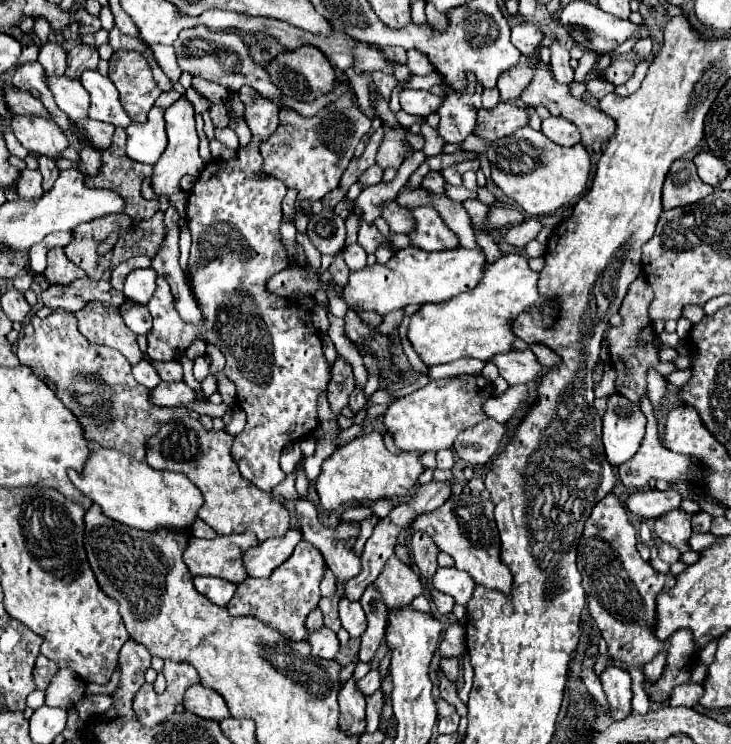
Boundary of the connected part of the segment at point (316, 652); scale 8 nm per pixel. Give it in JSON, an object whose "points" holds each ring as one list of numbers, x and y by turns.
{"points":[[319,628,319,630,307,630,307,642,311,644,311,652,313,656,319,656,319,658,327,658,331,660,337,650,339,650,339,640,337,640,337,634,331,630,331,628]]}

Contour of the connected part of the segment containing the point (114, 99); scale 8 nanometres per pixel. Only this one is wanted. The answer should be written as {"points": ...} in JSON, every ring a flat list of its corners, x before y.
{"points":[[85,70,79,80,91,96,89,118,113,124,115,128,127,128,131,124,119,102,119,92,107,76,99,74,99,70]]}

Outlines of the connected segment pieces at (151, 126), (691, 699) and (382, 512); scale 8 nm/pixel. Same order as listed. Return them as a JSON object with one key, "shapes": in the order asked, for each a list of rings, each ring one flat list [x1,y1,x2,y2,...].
{"shapes":[[[153,106,145,124,133,122,127,128,127,156,143,164,155,164,167,146,163,110]],[[695,682,679,684,669,694,669,706,687,706,687,708,693,708,693,706,697,706,701,694,703,694,703,686,701,684,695,684]],[[362,500,358,502,359,506,373,508,377,512,377,516,387,516,389,510,393,508,393,504,389,500]]]}

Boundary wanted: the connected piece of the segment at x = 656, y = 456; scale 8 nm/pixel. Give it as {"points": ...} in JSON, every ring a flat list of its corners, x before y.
{"points":[[643,396,639,400,639,404,641,404,643,414,649,418,649,424,647,424,645,440,643,440,639,452,633,456,633,460,627,460,625,464,617,466,617,476,623,482,623,486,627,486,627,488,643,488,653,478,655,480,675,480,675,478,679,478,685,472,699,472,701,466,695,460,691,460,689,456,683,456,683,454,675,454,671,450,665,450,661,446,661,440,659,440,659,434,657,434,657,422,655,422,655,416,653,416,653,408,651,408,649,396]]}

